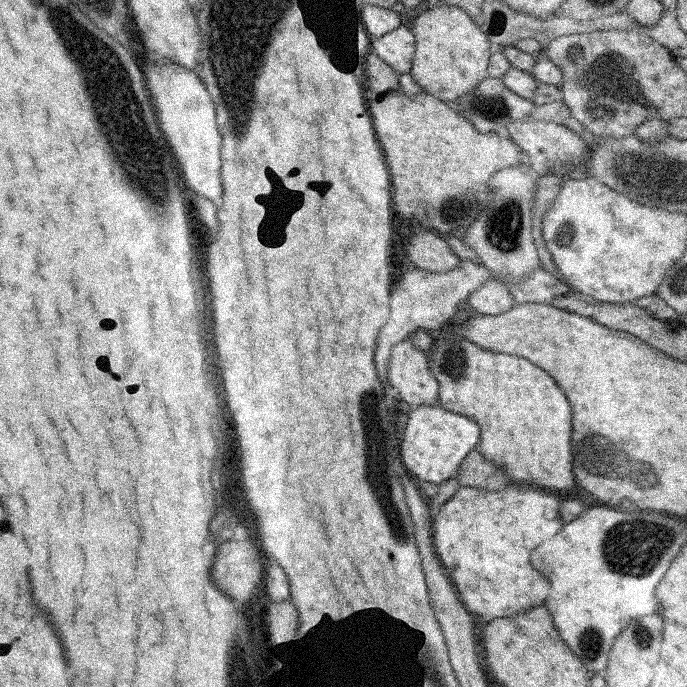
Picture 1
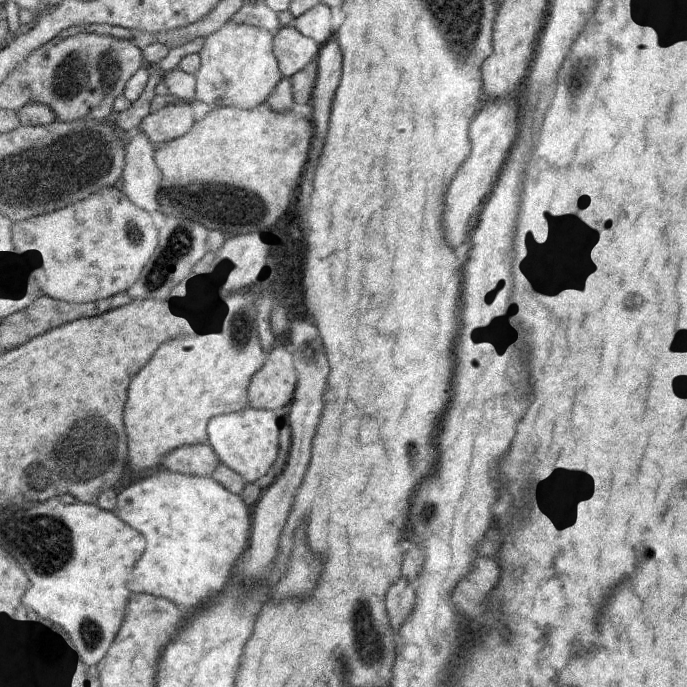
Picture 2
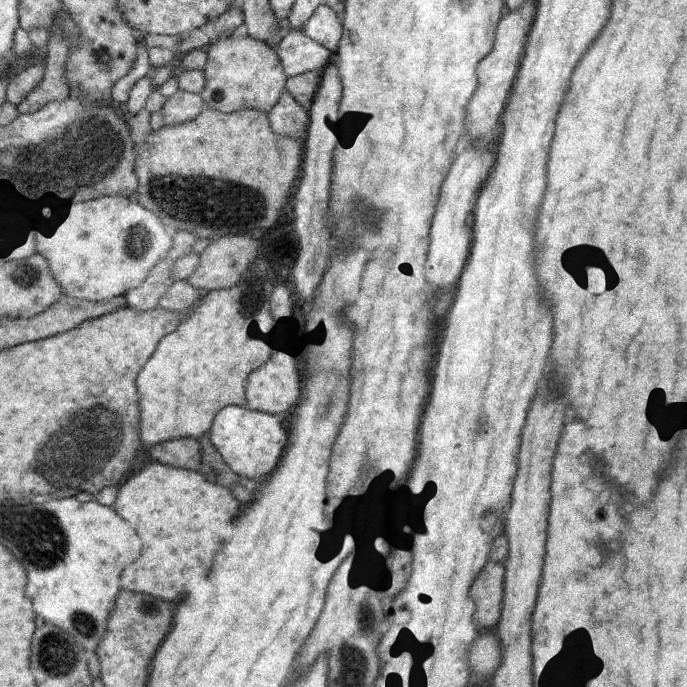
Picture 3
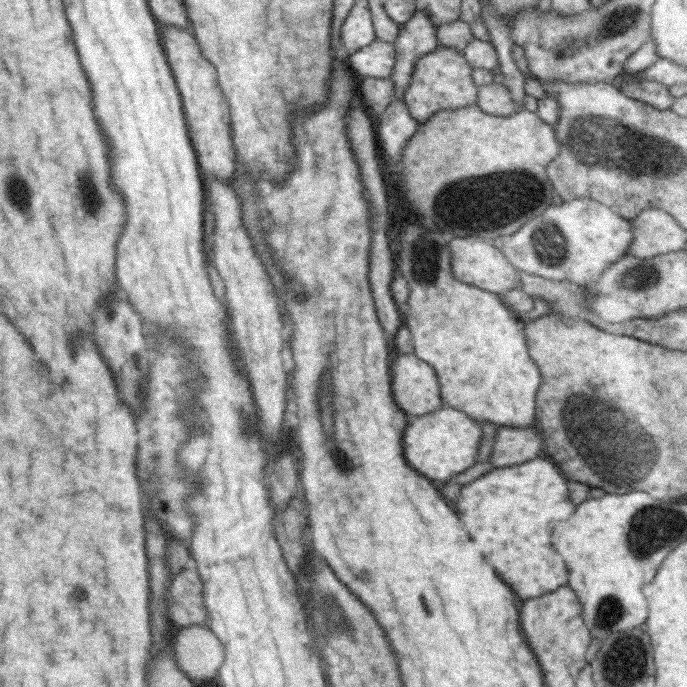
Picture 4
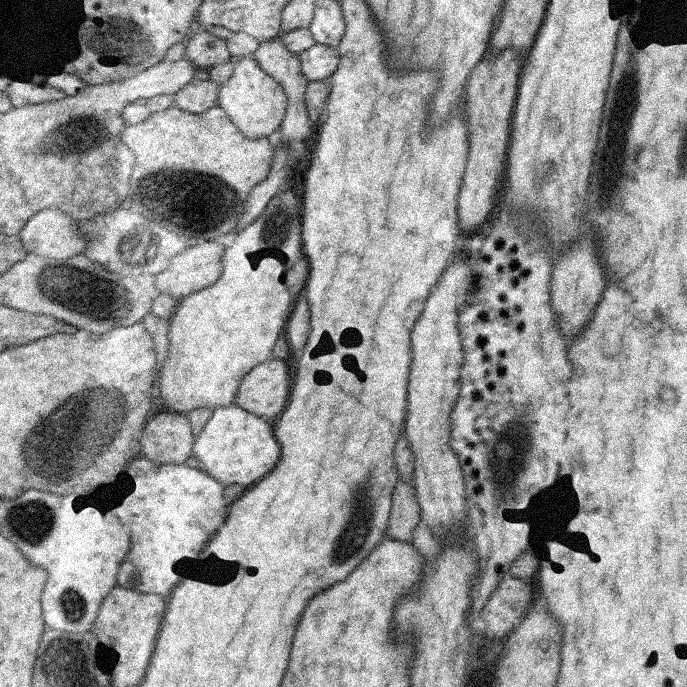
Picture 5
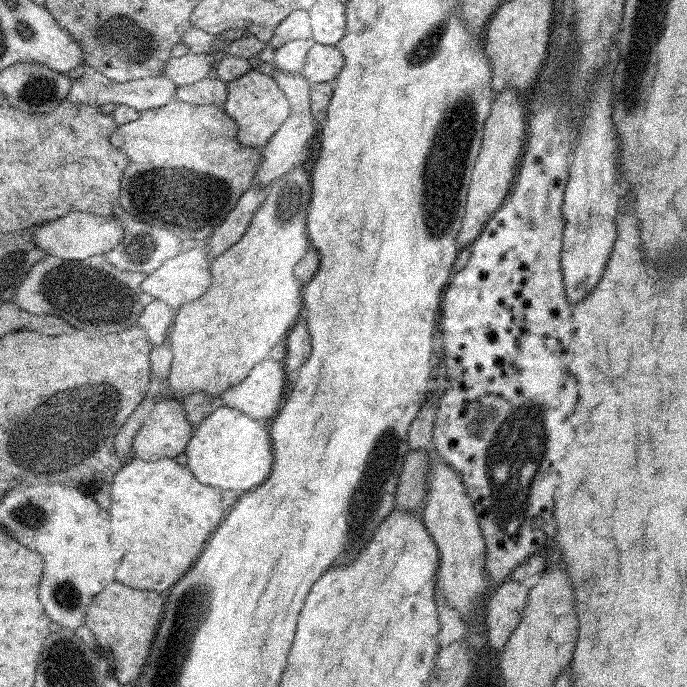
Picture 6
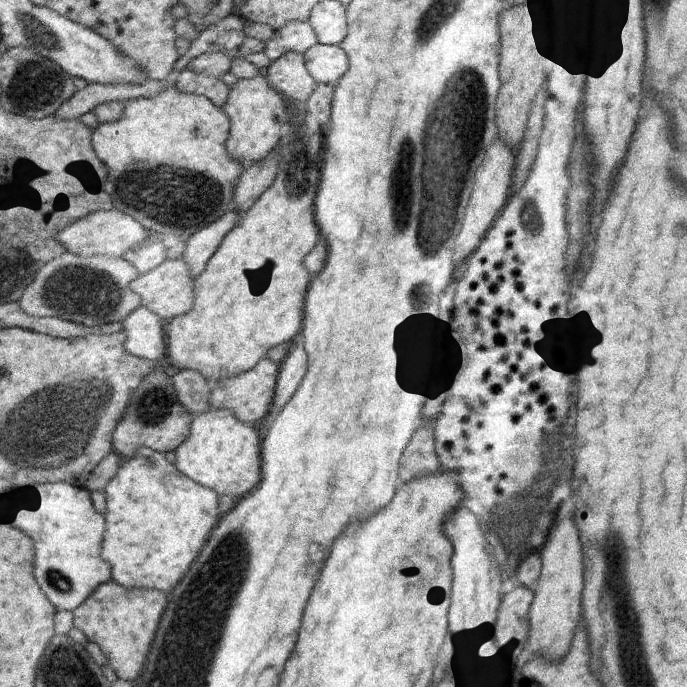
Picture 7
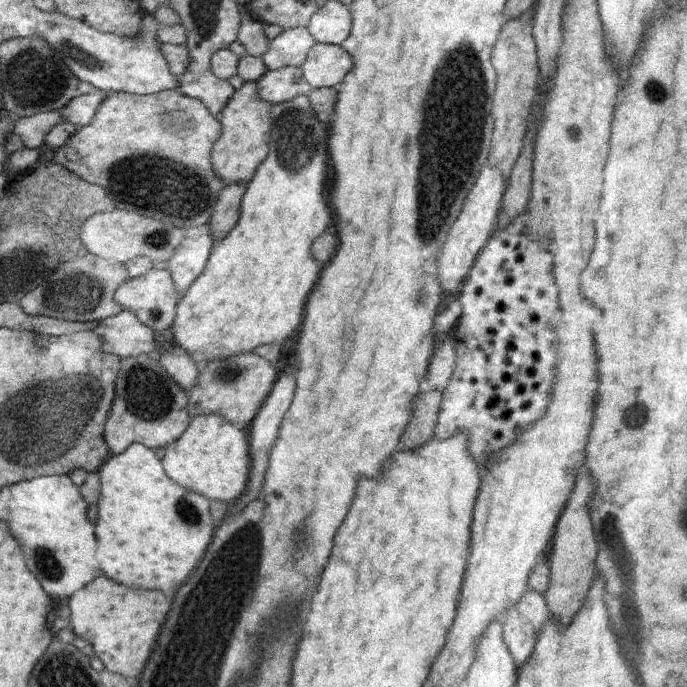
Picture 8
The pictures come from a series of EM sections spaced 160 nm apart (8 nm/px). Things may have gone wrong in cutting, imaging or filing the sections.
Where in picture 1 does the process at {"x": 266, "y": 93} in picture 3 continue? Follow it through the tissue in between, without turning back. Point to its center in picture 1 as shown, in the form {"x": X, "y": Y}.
{"x": 450, "y": 58}

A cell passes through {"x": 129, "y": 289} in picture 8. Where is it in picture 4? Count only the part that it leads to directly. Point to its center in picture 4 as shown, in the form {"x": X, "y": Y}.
{"x": 474, "y": 262}

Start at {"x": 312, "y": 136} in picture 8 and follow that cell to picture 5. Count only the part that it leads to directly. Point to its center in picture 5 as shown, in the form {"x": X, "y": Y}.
{"x": 218, "y": 336}

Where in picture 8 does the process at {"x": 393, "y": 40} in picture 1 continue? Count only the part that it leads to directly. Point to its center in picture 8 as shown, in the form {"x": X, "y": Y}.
{"x": 326, "y": 65}

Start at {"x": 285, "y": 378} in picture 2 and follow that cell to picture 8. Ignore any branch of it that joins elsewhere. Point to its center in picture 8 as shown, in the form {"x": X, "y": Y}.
{"x": 236, "y": 387}

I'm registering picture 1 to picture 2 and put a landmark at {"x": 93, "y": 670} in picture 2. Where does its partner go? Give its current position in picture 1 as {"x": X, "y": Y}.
{"x": 593, "y": 670}

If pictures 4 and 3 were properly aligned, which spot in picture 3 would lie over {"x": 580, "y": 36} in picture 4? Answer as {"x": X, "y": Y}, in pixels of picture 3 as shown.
{"x": 106, "y": 36}

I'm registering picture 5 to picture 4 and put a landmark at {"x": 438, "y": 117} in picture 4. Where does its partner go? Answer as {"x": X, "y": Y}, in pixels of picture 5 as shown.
{"x": 248, "y": 117}

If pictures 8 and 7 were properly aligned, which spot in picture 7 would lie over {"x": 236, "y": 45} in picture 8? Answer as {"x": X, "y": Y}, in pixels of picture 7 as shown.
{"x": 236, "y": 45}

